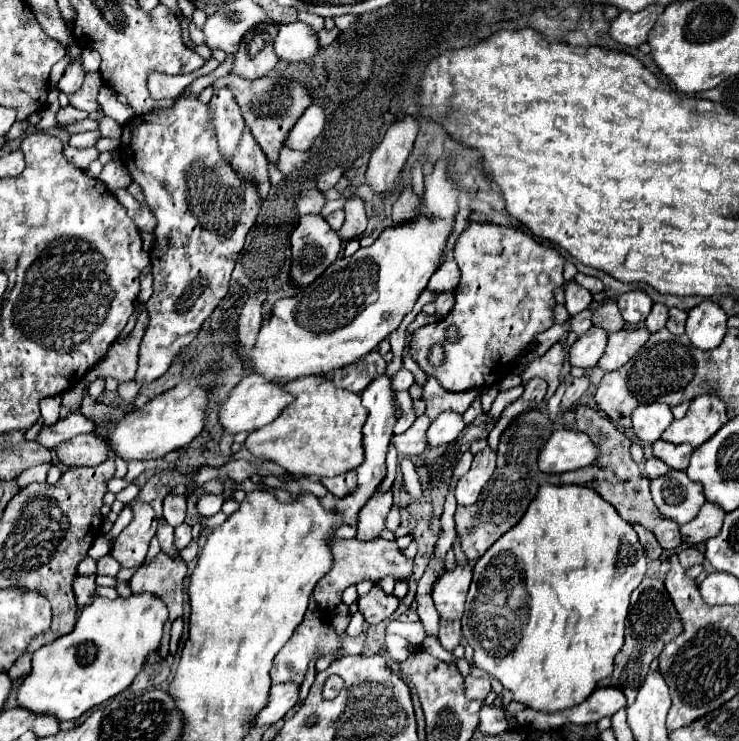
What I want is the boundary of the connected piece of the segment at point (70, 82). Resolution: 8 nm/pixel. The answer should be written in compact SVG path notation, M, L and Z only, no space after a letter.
M75 59L75 61L71 61L71 63L67 65L67 69L65 69L63 77L59 79L57 87L59 87L59 91L71 95L71 93L79 91L79 87L83 85L83 77L85 77L85 71L83 71L83 67L81 67L81 61Z

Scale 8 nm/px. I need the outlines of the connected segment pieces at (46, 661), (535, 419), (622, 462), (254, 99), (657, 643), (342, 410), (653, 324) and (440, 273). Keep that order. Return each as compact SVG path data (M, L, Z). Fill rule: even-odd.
M133 593L129 597L117 597L115 601L95 597L93 603L81 611L77 625L69 635L63 635L51 645L45 645L33 653L33 669L17 693L19 707L25 707L33 713L55 715L59 721L81 717L91 707L101 705L131 685L131 681L143 669L147 657L159 649L165 623L167 605L153 593Z
M535 409L521 413L503 431L497 447L497 467L493 477L487 481L479 499L473 505L457 505L455 511L457 533L461 537L461 547L469 561L477 561L507 529L511 529L519 521L519 517L531 503L531 497L535 497L537 487L547 481L547 473L539 471L537 467L537 457L551 433L553 423L541 411Z
M579 405L577 407L577 415L575 415L577 423L573 429L587 433L601 449L601 457L595 465L587 467L587 469L577 469L577 471L567 471L561 475L561 483L579 483L579 485L587 485L591 489L595 489L603 499L607 499L617 513L631 525L639 523L641 527L649 529L659 545L663 549L677 549L679 545L683 545L681 533L679 533L679 525L675 525L673 519L667 519L665 515L659 513L659 509L655 509L655 503L651 499L651 491L649 491L649 479L647 475L637 467L637 463L631 459L631 439L617 429L609 419L601 417L599 411L587 407L587 405Z
M271 73L257 81L243 79L239 75L225 75L225 77L221 77L221 83L233 91L247 127L251 129L255 141L259 143L259 147L263 149L267 159L271 163L277 163L279 151L281 151L281 147L285 147L291 127L299 121L303 111L313 103L307 87L301 85L299 81L289 81L277 73Z
M643 579L641 585L631 595L631 607L625 623L625 645L615 657L613 673L599 681L599 687L617 687L627 697L627 705L635 701L639 687L645 681L645 675L649 671L649 665L657 655L663 651L663 647L673 641L683 629L681 617L677 609L673 607L673 601L663 585L661 579Z
M309 375L299 381L291 381L285 385L289 393L295 395L295 401L283 409L283 413L267 427L249 433L245 447L263 459L273 459L283 469L293 475L317 475L317 477L335 477L359 467L365 459L363 453L363 425L367 421L367 411L361 405L361 397L347 389L337 389L327 377L323 375Z
M655 303L653 309L651 309L651 313L649 313L649 317L647 317L647 321L645 321L645 327L647 327L651 333L663 329L665 323L667 323L667 311L669 311L669 309L667 309L663 303Z
M447 259L431 275L429 285L427 285L427 291L431 291L431 293L443 293L443 291L449 291L449 287L455 289L457 283L459 283L459 267L457 267L455 259Z

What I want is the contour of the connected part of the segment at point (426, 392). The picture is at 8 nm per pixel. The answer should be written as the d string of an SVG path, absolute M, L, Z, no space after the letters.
M427 375L427 381L423 385L423 397L421 397L425 401L425 415L433 421L433 419L437 419L437 415L441 411L447 411L453 407L469 407L477 393L479 393L479 389L467 391L467 393L445 391L435 377Z

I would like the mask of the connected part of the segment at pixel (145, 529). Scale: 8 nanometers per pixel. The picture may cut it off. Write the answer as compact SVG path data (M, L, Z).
M135 499L131 503L135 513L133 521L119 533L113 541L111 555L121 563L121 567L139 567L145 559L149 549L149 541L155 537L157 531L157 517L151 505Z

